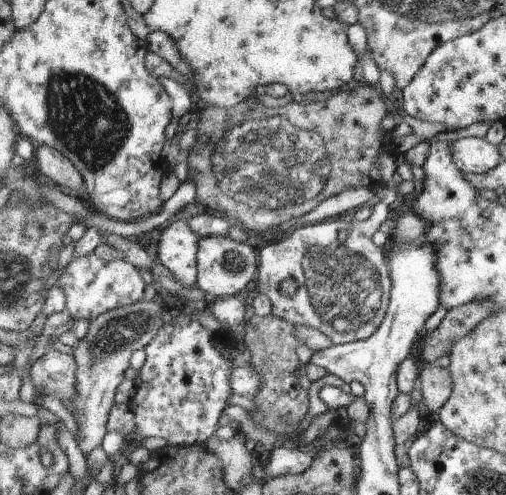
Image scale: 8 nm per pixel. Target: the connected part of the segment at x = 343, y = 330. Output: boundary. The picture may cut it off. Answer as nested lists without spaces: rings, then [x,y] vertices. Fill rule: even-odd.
[[[381,200],[372,208],[372,213],[366,220],[346,221],[344,216],[322,220],[320,223],[296,228],[280,241],[262,247],[256,292],[269,297],[272,305],[271,314],[294,324],[312,326],[330,337],[336,345],[348,344],[355,340],[363,341],[372,336],[381,327],[380,323],[384,323],[382,317],[386,313],[390,291],[386,259],[382,255],[382,248],[372,243],[372,235],[386,222],[388,213],[388,205]],[[286,279],[294,279],[298,285],[292,297],[280,293],[280,285]]]

